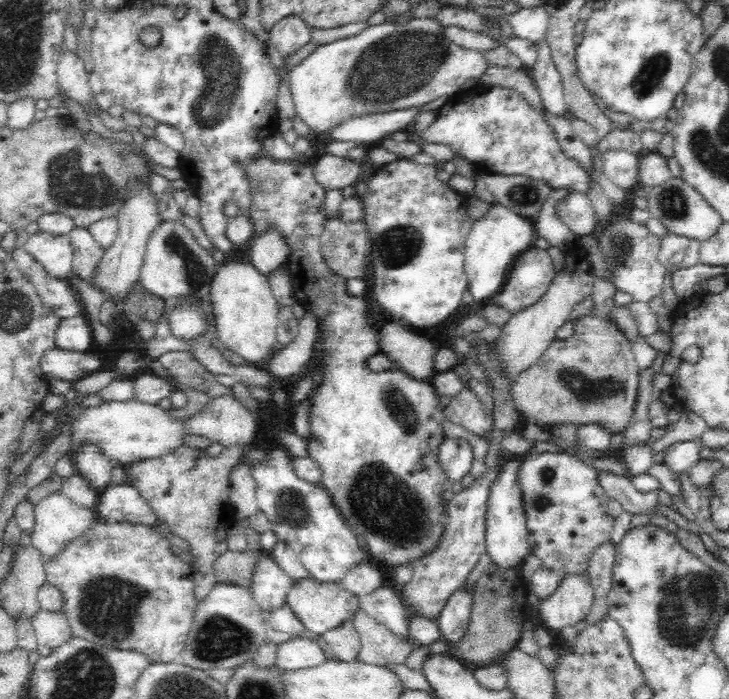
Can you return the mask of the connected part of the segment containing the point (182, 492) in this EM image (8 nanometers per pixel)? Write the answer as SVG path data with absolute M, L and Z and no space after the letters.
M186 446L176 453L140 460L125 468L128 482L138 489L160 523L165 524L175 536L183 538L190 545L196 604L202 602L217 583L214 578L214 563L228 550L226 531L236 522L229 502L228 475L231 466L238 462L240 456L244 456L240 448L224 447L220 455L211 457L204 448Z

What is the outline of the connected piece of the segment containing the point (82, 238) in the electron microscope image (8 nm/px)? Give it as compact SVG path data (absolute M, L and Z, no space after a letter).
M76 226L67 235L70 237L72 247L74 247L71 274L84 280L90 288L96 289L96 281L92 278L98 270L98 264L100 264L106 249L98 244L87 227Z

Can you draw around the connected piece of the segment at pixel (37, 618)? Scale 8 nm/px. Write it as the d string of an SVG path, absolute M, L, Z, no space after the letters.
M41 608L30 621L41 647L54 651L70 643L74 637L68 619L61 612L50 612Z

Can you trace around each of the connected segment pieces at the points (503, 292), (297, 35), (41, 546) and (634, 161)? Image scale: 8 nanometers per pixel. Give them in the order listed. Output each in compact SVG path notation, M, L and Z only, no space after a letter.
M532 246L514 260L501 290L491 300L514 314L542 298L554 275L546 250Z
M288 15L272 26L269 41L283 57L292 56L302 46L311 42L312 29L298 15Z
M54 492L46 497L35 506L36 524L34 524L34 530L30 536L32 537L32 546L42 555L44 561L50 562L56 556L60 556L70 542L78 540L80 536L84 536L86 532L92 530L92 526L98 520L98 515L94 510L72 503L61 492Z
M608 150L602 156L604 175L616 186L635 191L639 187L639 157L624 150Z

